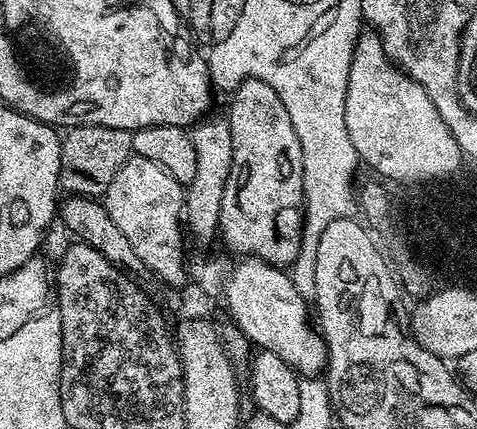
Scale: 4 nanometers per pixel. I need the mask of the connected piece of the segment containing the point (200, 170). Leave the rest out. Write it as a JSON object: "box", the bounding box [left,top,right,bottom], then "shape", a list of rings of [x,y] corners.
{"box":[185,114,233,244],"shape":[[[208,114],[190,125],[193,150],[197,154],[197,174],[193,182],[185,186],[185,228],[207,244],[216,239],[221,214],[221,194],[225,194],[225,178],[229,178],[229,166],[233,166],[233,134],[229,130],[226,115]]]}

